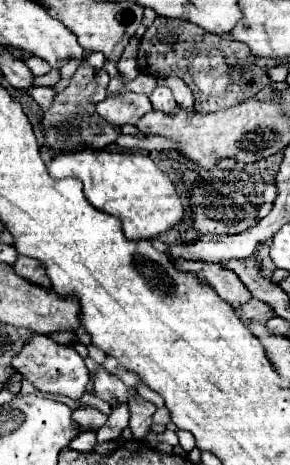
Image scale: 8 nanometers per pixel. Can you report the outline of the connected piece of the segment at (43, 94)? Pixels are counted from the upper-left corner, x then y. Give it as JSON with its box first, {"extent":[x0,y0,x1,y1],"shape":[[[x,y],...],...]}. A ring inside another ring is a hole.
{"extent":[29,88,57,110],"shape":[[[33,88],[33,90],[29,90],[29,94],[33,96],[33,100],[35,100],[43,110],[47,110],[47,108],[51,106],[53,98],[57,96],[57,90],[55,90],[55,88]]]}

